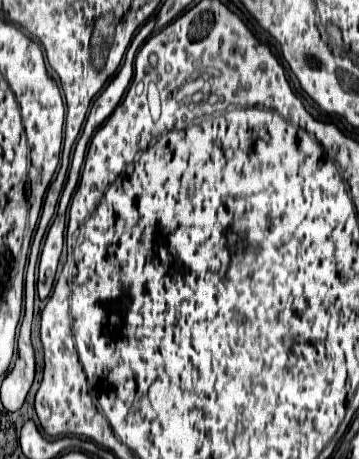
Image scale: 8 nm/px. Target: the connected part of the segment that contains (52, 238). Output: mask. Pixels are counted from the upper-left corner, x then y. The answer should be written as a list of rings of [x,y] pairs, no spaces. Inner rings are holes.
[[[62,202],[58,204],[58,218],[54,214],[50,228],[46,232],[46,240],[44,240],[44,248],[40,254],[40,270],[38,270],[38,296],[42,300],[48,298],[52,284],[54,284],[54,276],[56,276],[56,268],[58,268],[58,258],[62,254],[62,244],[64,244],[64,212],[66,212],[68,204]]]

